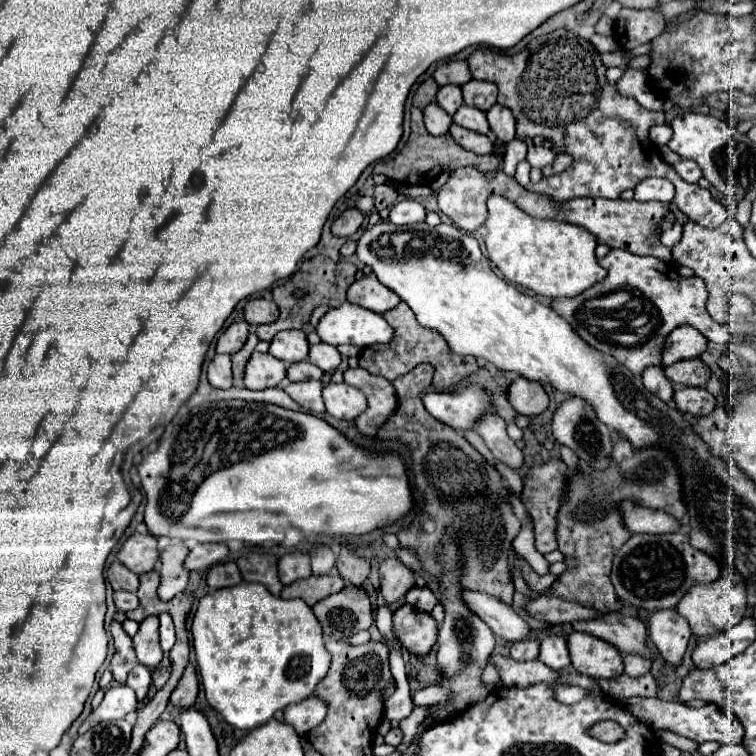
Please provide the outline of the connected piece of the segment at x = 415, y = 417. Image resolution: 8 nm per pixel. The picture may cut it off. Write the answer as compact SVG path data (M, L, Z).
M422 363L392 381L398 395L398 409L378 431L380 439L398 439L410 447L414 483L426 497L426 505L416 513L412 525L400 529L396 535L402 547L416 551L426 575L438 577L440 569L436 567L432 553L436 545L440 545L440 537L444 537L446 527L460 531L460 545L466 557L462 573L464 589L496 595L502 603L512 605L514 583L508 571L506 553L514 537L520 533L520 521L512 513L500 473L490 467L458 431L440 423L424 409L420 395L422 389L432 383L432 375L434 367Z

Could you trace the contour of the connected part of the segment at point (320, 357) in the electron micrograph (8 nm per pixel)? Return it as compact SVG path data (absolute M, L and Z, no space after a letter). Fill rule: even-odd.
M318 343L318 345L310 345L308 361L320 367L322 371L334 371L340 365L340 353L336 347L328 343Z

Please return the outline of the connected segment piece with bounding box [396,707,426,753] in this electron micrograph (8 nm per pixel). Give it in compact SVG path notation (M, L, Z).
M416 707L406 719L400 721L400 731L404 733L404 741L406 741L406 743L400 743L400 745L398 745L398 749L396 749L398 753L404 753L404 751L412 745L410 741L416 739L416 735L418 735L418 727L420 727L424 715L426 715L426 709L424 709L424 707Z

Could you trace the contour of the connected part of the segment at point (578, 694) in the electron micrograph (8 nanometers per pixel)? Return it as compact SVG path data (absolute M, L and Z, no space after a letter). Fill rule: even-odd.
M556 685L556 699L562 703L576 703L586 697L586 691L574 685Z

